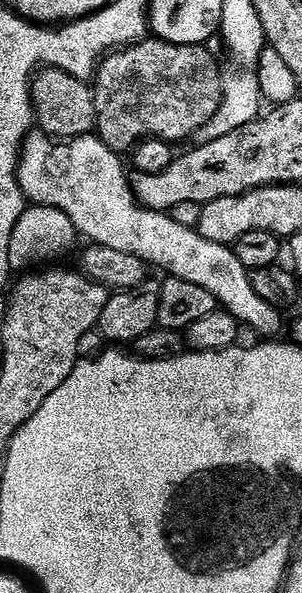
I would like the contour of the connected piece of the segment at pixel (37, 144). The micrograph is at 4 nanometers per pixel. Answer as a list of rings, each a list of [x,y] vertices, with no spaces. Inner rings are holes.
[[[32,131],[18,159],[18,182],[31,206],[58,208],[68,215],[77,232],[87,237],[87,242],[131,253],[147,266],[159,265],[163,274],[204,287],[245,328],[247,325],[255,329],[262,336],[259,338],[277,338],[282,329],[279,310],[257,294],[257,287],[250,281],[251,270],[236,259],[233,248],[204,239],[197,228],[182,226],[169,212],[143,209],[130,189],[130,178],[127,170],[122,170],[122,161],[97,135],[55,139]]]

